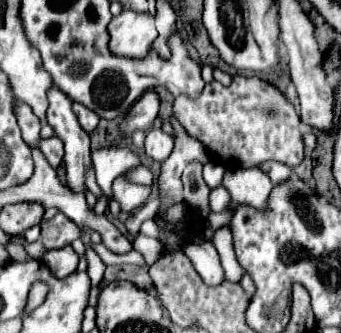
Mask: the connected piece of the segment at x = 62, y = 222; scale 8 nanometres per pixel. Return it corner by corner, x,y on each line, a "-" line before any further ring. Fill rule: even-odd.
57,214
51,220
41,222
41,242
47,250
63,248
81,236
81,228
75,226
65,214

